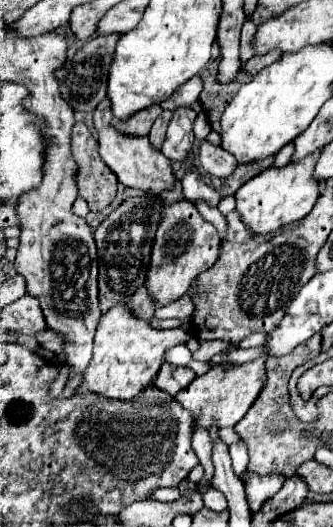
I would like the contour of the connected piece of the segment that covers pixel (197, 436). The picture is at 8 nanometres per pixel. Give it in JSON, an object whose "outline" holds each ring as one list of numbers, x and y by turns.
{"outline":[[195,429,192,434,191,445,205,471,205,475,199,482,200,493,203,495,210,489,210,481,212,481,214,475,214,466,211,459,213,441,207,431]]}

